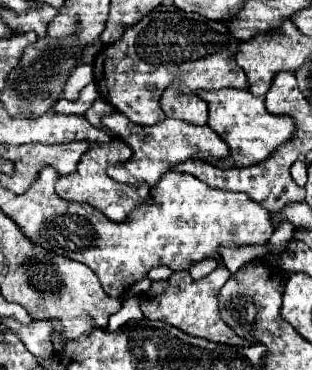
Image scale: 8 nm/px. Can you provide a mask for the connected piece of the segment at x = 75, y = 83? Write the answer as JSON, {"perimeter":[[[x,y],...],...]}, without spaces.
{"perimeter":[[[89,64],[77,66],[71,70],[71,76],[67,78],[65,86],[63,86],[63,96],[67,100],[77,100],[79,92],[83,86],[87,86],[89,82],[93,82],[93,68]]]}

